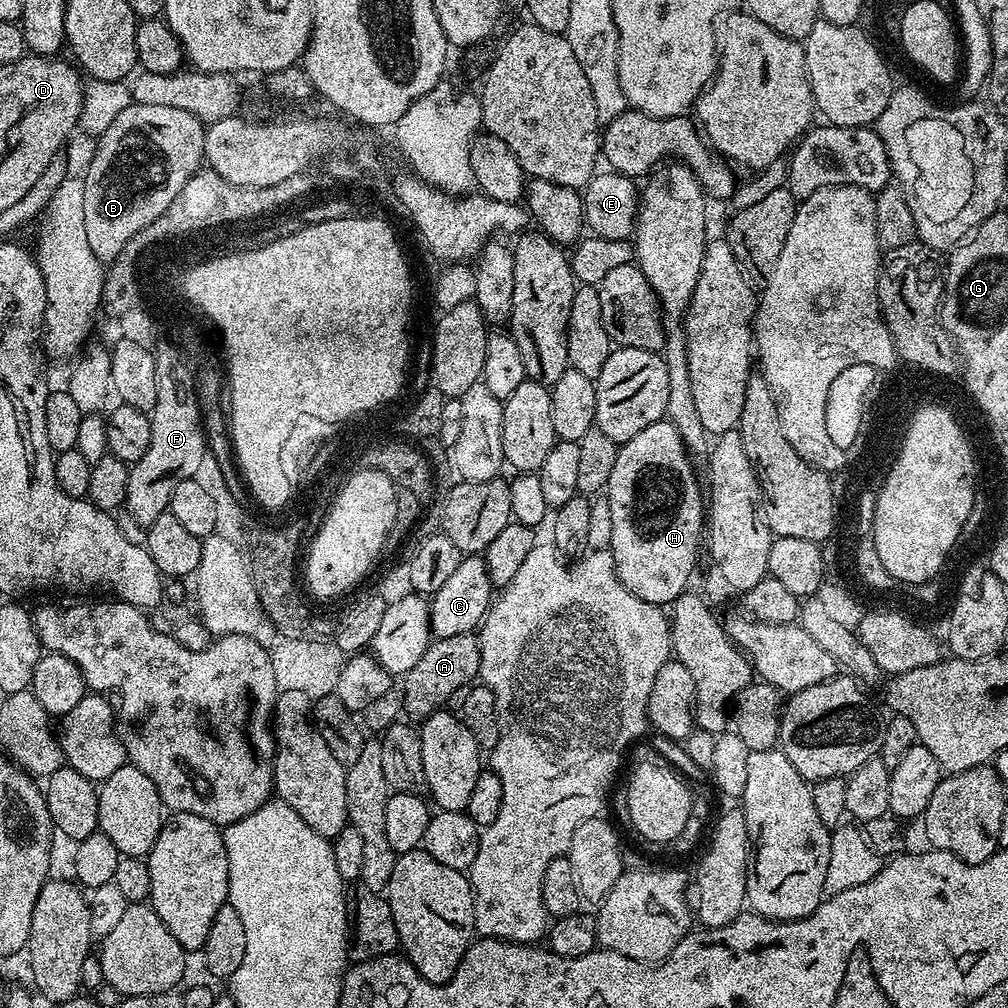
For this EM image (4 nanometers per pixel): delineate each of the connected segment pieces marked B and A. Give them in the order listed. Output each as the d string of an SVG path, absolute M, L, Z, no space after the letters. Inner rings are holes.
M130 103L95 141L96 153L84 176L84 208L87 241L90 250L101 262L111 262L122 254L134 234L145 230L174 201L204 160L206 125L194 114L170 106Z
M468 633L454 635L453 638L433 639L418 662L405 672L400 686L403 713L409 719L422 722L443 709L454 692L473 683L480 672L479 639Z

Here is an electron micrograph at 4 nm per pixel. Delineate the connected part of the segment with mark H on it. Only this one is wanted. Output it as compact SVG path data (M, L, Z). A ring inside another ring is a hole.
M666 418L646 426L646 430L642 430L639 434L634 434L634 438L630 438L626 443L619 445L619 450L620 453L614 462L614 471L610 474L610 482L606 489L606 499L610 502L610 518L614 525L610 551L614 558L616 573L620 581L626 586L626 590L630 590L630 594L634 594L639 600L668 606L689 587L688 579L691 578L692 571L696 568L696 555L699 554L700 548L702 552L702 537L706 532L706 500L702 495L702 484L701 481L700 484L696 481L698 473L692 467L692 460L688 456L688 451L684 449L684 443L678 434L678 430L674 430L674 426Z

